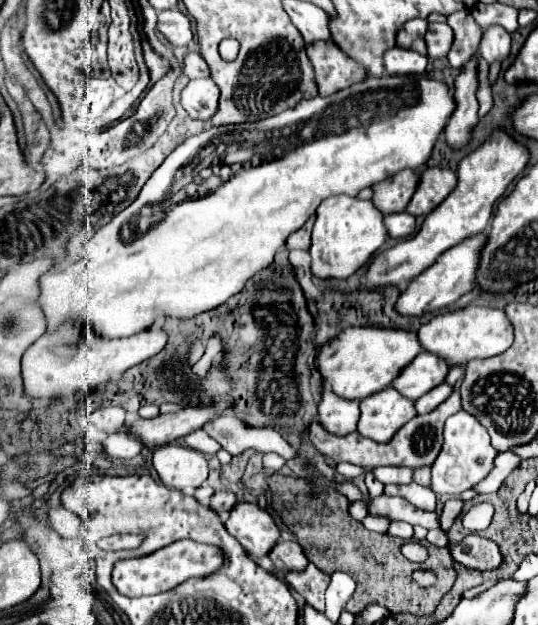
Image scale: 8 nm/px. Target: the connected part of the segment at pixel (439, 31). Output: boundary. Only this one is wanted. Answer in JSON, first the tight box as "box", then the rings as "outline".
{"box":[425,23,453,59],"outline":[[[431,23],[425,33],[425,41],[427,41],[427,57],[441,59],[447,55],[453,43],[453,31],[449,29],[447,23]]]}

